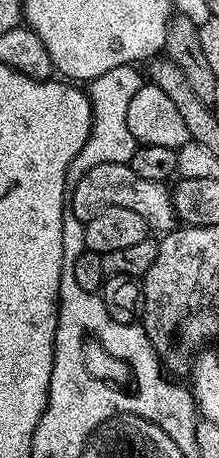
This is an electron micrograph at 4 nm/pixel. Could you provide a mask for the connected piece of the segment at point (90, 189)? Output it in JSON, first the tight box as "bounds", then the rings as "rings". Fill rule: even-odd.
{"bounds":[70,163,178,233],"rings":[[[126,163],[94,165],[94,169],[75,180],[70,191],[71,214],[81,221],[87,221],[98,217],[101,207],[130,209],[138,213],[138,217],[142,217],[153,232],[167,233],[178,223],[172,207],[171,190],[158,181],[146,181],[146,177],[138,177],[138,173],[134,173],[134,169]]]}

